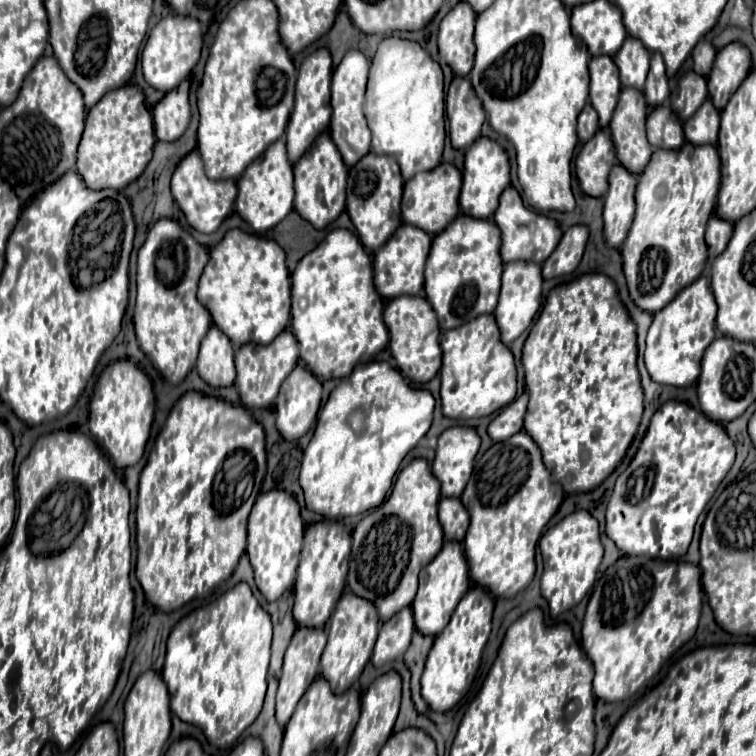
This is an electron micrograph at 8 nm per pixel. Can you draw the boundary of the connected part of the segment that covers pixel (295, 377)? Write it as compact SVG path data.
M302 364L282 382L282 392L276 400L276 428L286 440L304 436L316 420L322 402L320 380Z

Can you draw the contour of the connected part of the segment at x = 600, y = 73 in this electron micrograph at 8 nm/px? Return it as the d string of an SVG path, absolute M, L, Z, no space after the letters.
M592 56L588 68L590 68L590 102L594 104L600 116L600 126L606 128L618 102L620 92L618 68L610 56Z

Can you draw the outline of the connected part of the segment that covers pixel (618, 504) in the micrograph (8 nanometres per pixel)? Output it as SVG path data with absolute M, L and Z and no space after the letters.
M668 400L654 412L648 432L638 450L644 450L644 462L642 462L644 470L652 468L656 472L652 488L648 496L644 496L638 502L628 500L628 488L614 488L606 508L606 536L614 540L620 552L626 556L680 558L686 554L690 546L698 516L702 514L708 500L714 496L718 484L722 482L722 478L728 474L728 470L734 464L734 456L736 456L734 442L728 438L726 430L718 422L706 418L702 412L694 410L690 404Z

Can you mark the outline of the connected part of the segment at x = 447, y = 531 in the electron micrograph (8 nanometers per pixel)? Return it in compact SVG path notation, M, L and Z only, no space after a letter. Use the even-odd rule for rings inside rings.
M442 498L438 502L438 520L442 524L446 540L464 540L468 528L468 510L460 498Z

